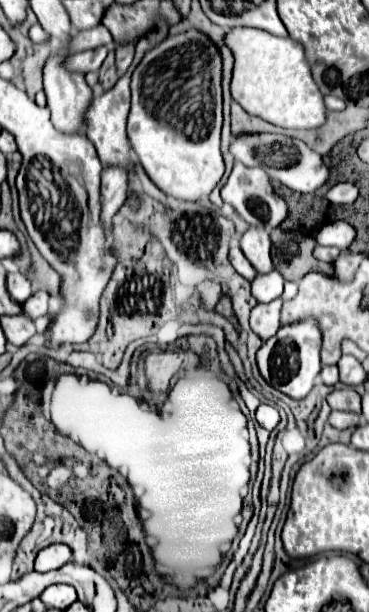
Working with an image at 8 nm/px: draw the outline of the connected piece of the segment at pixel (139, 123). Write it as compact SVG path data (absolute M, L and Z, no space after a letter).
M200 31L164 39L148 51L132 73L128 139L154 185L170 197L198 201L208 197L224 175L220 153L222 89L220 53Z

